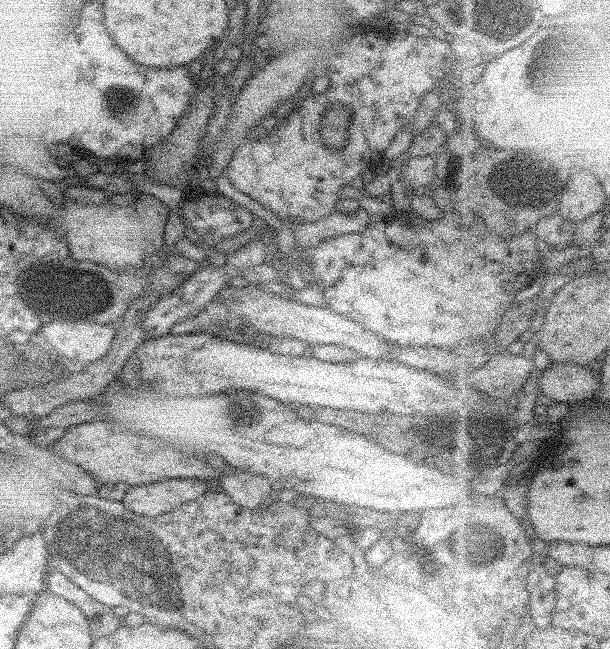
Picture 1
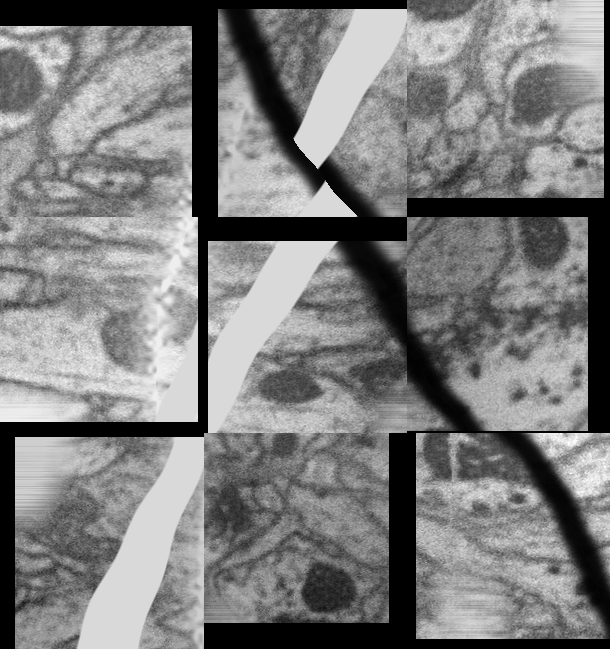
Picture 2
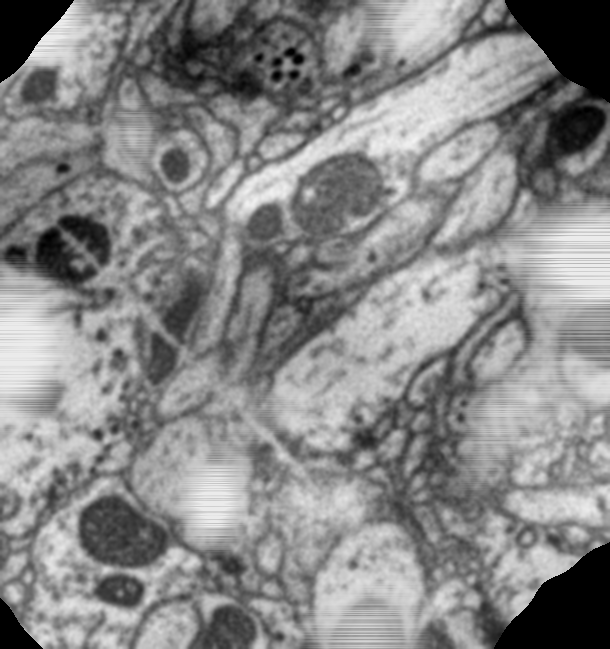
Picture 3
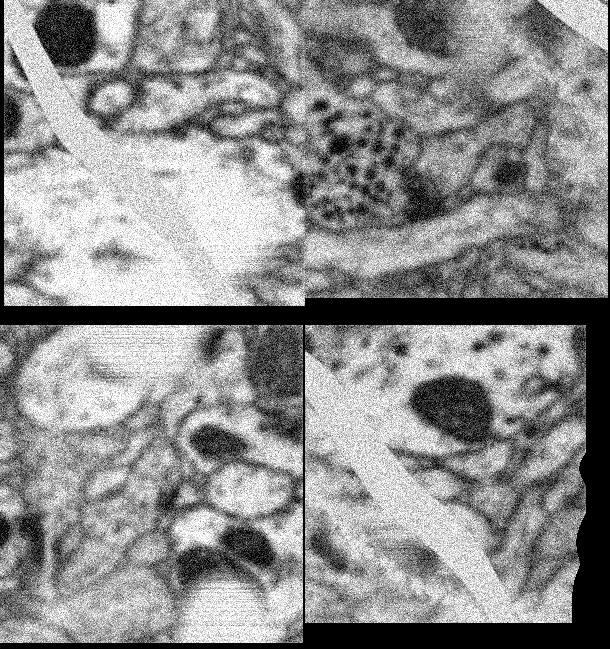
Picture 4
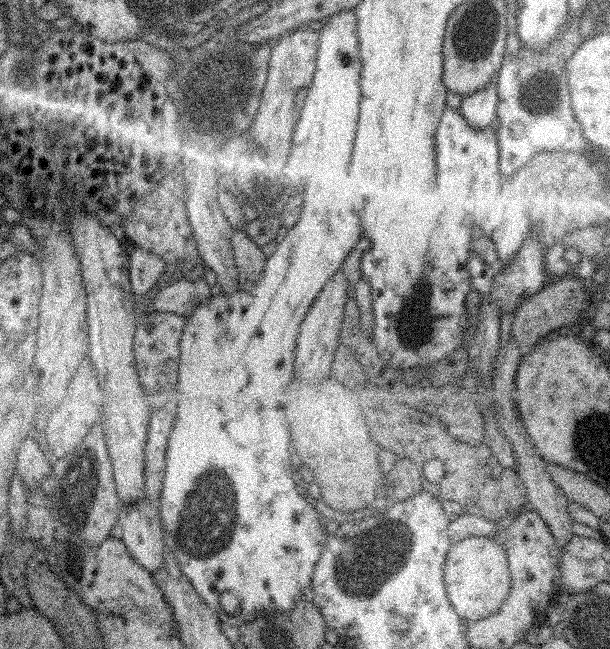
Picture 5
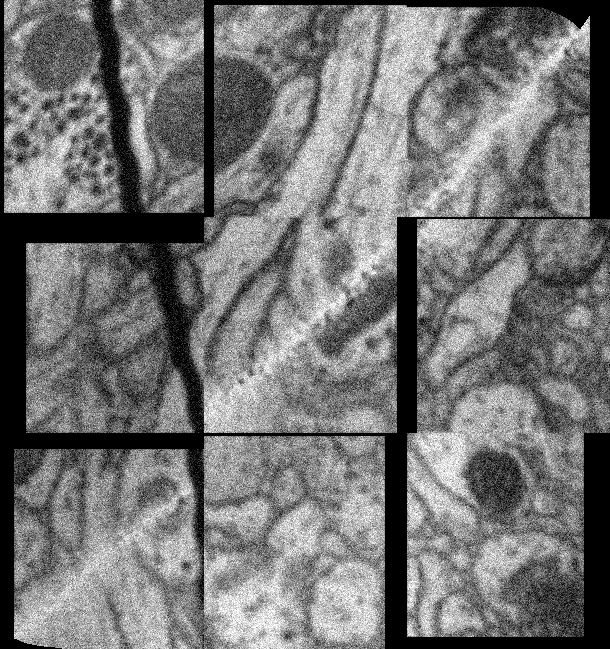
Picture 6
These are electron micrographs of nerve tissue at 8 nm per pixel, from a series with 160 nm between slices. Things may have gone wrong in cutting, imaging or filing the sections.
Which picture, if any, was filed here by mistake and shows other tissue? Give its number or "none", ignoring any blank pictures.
none

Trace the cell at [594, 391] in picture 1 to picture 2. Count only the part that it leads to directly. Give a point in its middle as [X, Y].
[439, 315]

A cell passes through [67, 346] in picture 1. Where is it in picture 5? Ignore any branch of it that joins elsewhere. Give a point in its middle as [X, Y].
[289, 76]

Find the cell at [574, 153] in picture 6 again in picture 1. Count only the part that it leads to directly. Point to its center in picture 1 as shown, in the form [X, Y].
[162, 15]

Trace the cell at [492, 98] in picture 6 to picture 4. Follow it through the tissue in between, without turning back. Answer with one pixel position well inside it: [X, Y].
[112, 97]

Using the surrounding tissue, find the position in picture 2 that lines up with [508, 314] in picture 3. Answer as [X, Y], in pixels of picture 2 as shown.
[86, 166]

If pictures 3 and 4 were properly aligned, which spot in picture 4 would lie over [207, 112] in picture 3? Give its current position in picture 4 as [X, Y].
[446, 188]

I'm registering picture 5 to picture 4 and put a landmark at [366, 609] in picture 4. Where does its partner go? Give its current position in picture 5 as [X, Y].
[43, 465]

